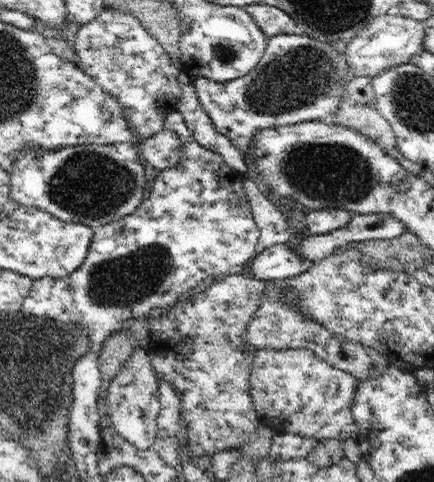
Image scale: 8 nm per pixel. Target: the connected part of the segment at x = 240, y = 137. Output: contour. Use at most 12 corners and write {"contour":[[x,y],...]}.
{"contour":[[271,36],[198,101],[250,165],[256,132],[329,120],[351,77],[332,44]]}

